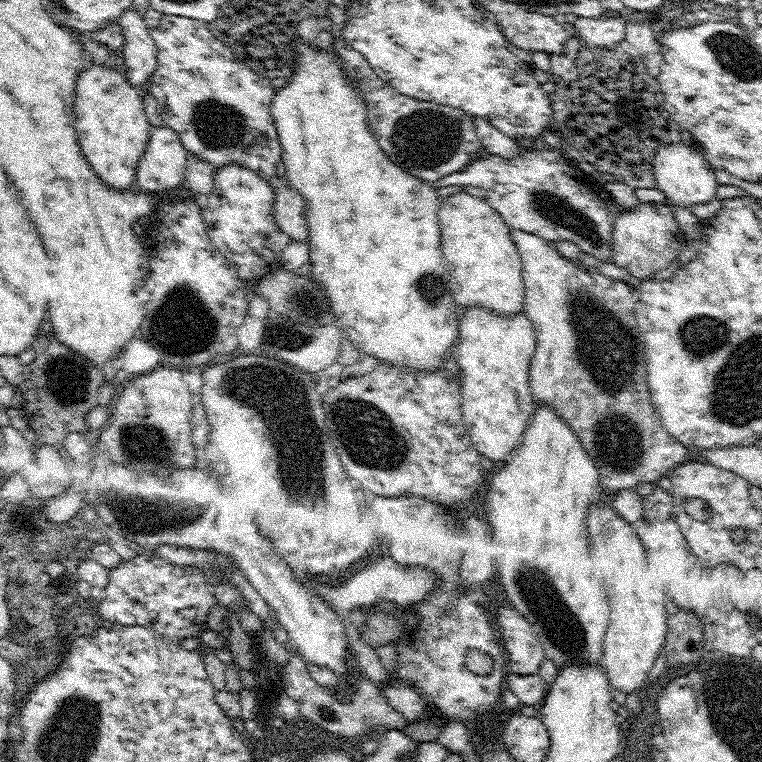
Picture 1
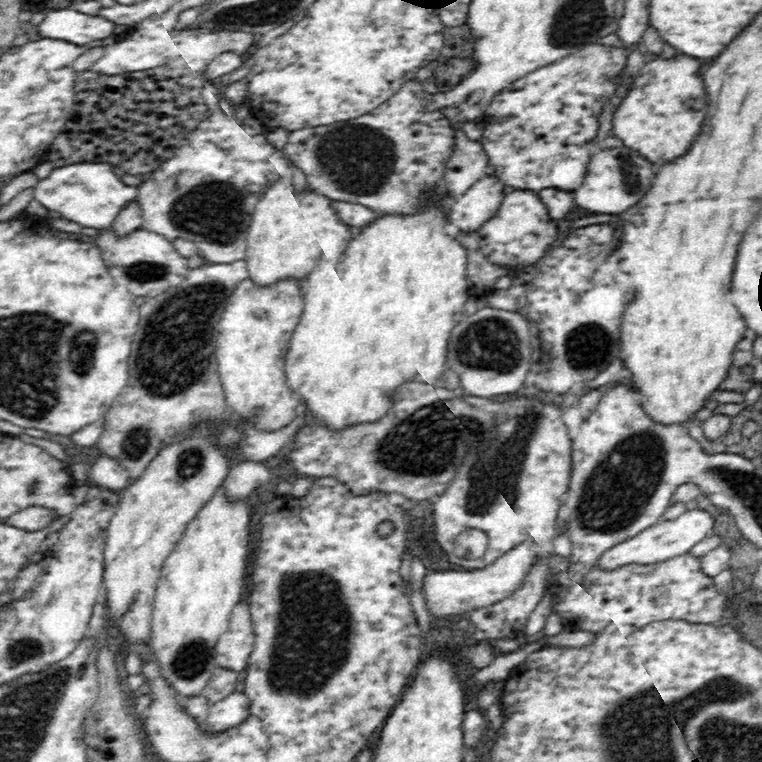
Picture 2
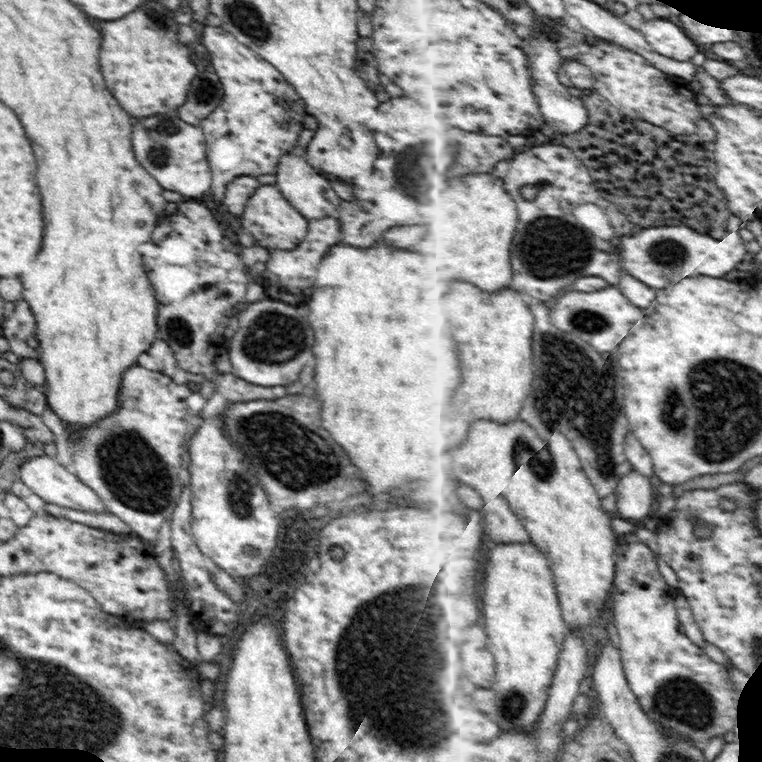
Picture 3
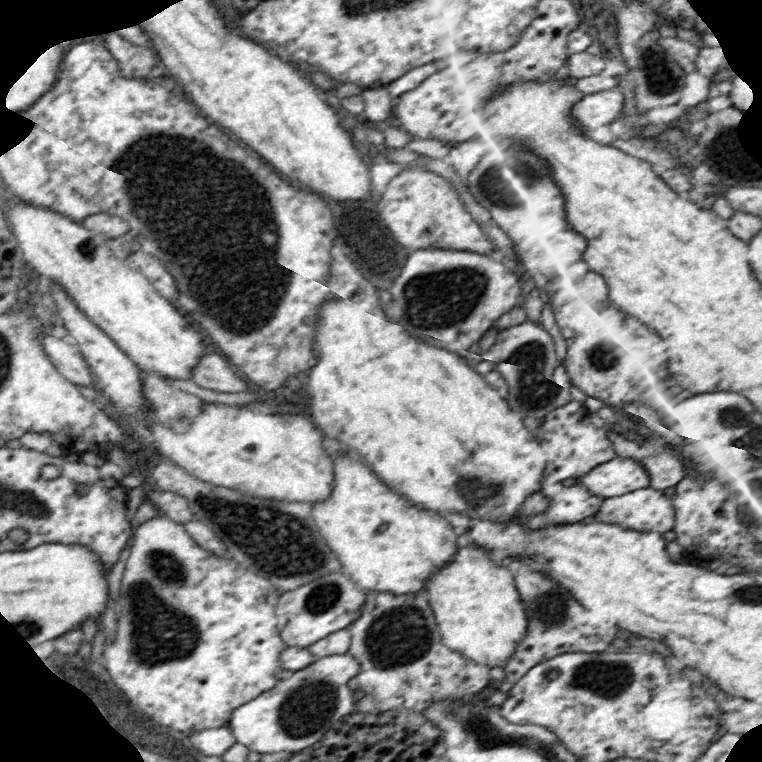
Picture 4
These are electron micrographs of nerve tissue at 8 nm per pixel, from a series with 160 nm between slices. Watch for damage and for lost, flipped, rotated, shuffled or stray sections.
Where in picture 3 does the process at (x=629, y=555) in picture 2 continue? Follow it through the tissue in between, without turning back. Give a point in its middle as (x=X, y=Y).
(x=51, y=481)

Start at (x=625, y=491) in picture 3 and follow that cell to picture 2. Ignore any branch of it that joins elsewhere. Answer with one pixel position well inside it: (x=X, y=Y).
(x=107, y=474)

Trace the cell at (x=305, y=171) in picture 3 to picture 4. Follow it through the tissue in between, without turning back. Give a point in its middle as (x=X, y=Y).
(x=645, y=509)

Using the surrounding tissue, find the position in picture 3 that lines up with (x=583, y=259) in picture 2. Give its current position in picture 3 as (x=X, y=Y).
(x=202, y=236)

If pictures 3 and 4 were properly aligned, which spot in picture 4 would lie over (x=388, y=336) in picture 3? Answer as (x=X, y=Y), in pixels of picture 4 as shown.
(x=457, y=471)

